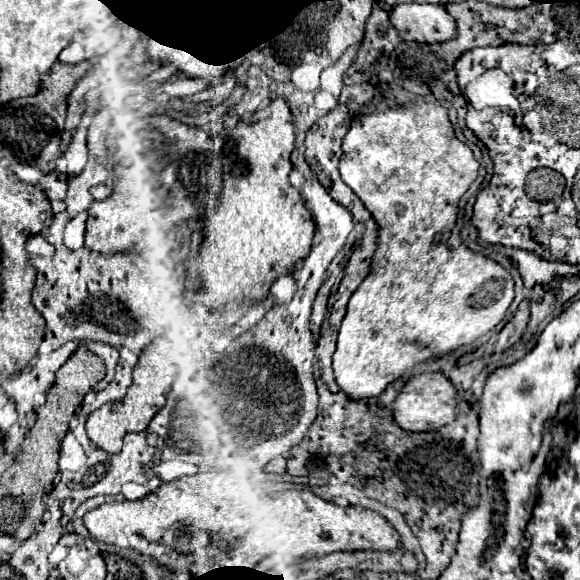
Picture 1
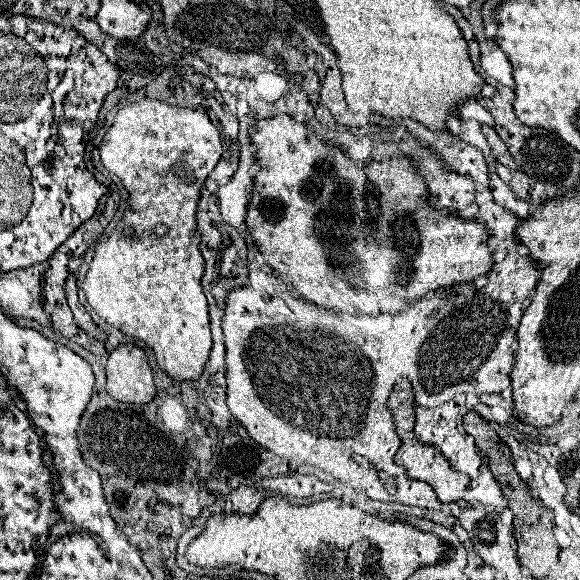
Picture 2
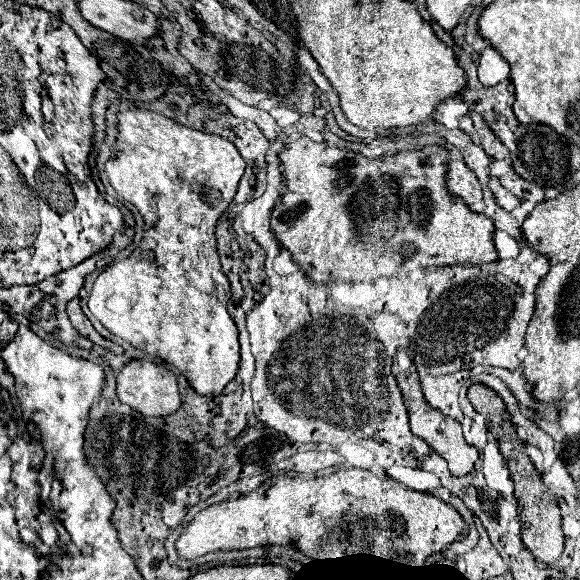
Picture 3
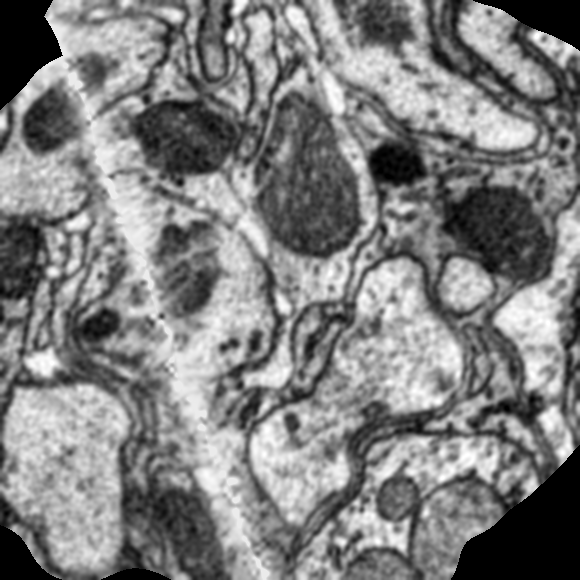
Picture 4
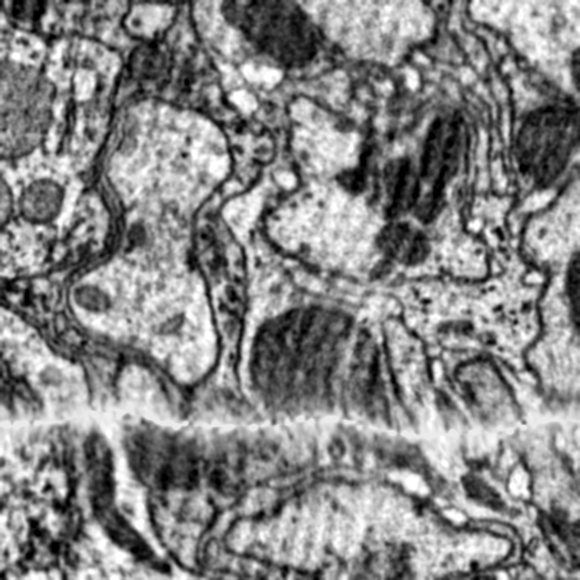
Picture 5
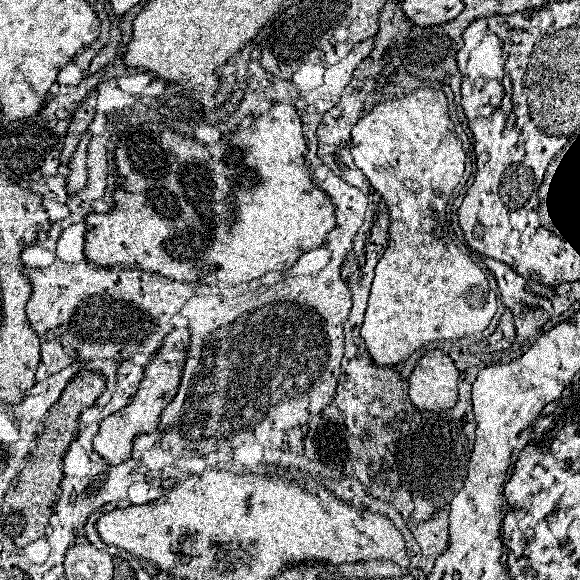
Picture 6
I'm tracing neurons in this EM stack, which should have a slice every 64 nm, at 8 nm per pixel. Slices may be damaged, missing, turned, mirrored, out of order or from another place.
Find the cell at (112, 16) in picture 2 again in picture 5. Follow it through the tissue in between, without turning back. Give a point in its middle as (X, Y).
(151, 21)

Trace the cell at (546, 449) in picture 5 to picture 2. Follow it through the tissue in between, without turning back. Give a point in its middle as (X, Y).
(538, 550)

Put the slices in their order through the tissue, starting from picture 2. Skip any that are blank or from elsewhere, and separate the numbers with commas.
2, 3, 4, 6, 1, 5

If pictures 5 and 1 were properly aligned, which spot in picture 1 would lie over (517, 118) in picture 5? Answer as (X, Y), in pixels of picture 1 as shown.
(55, 107)

